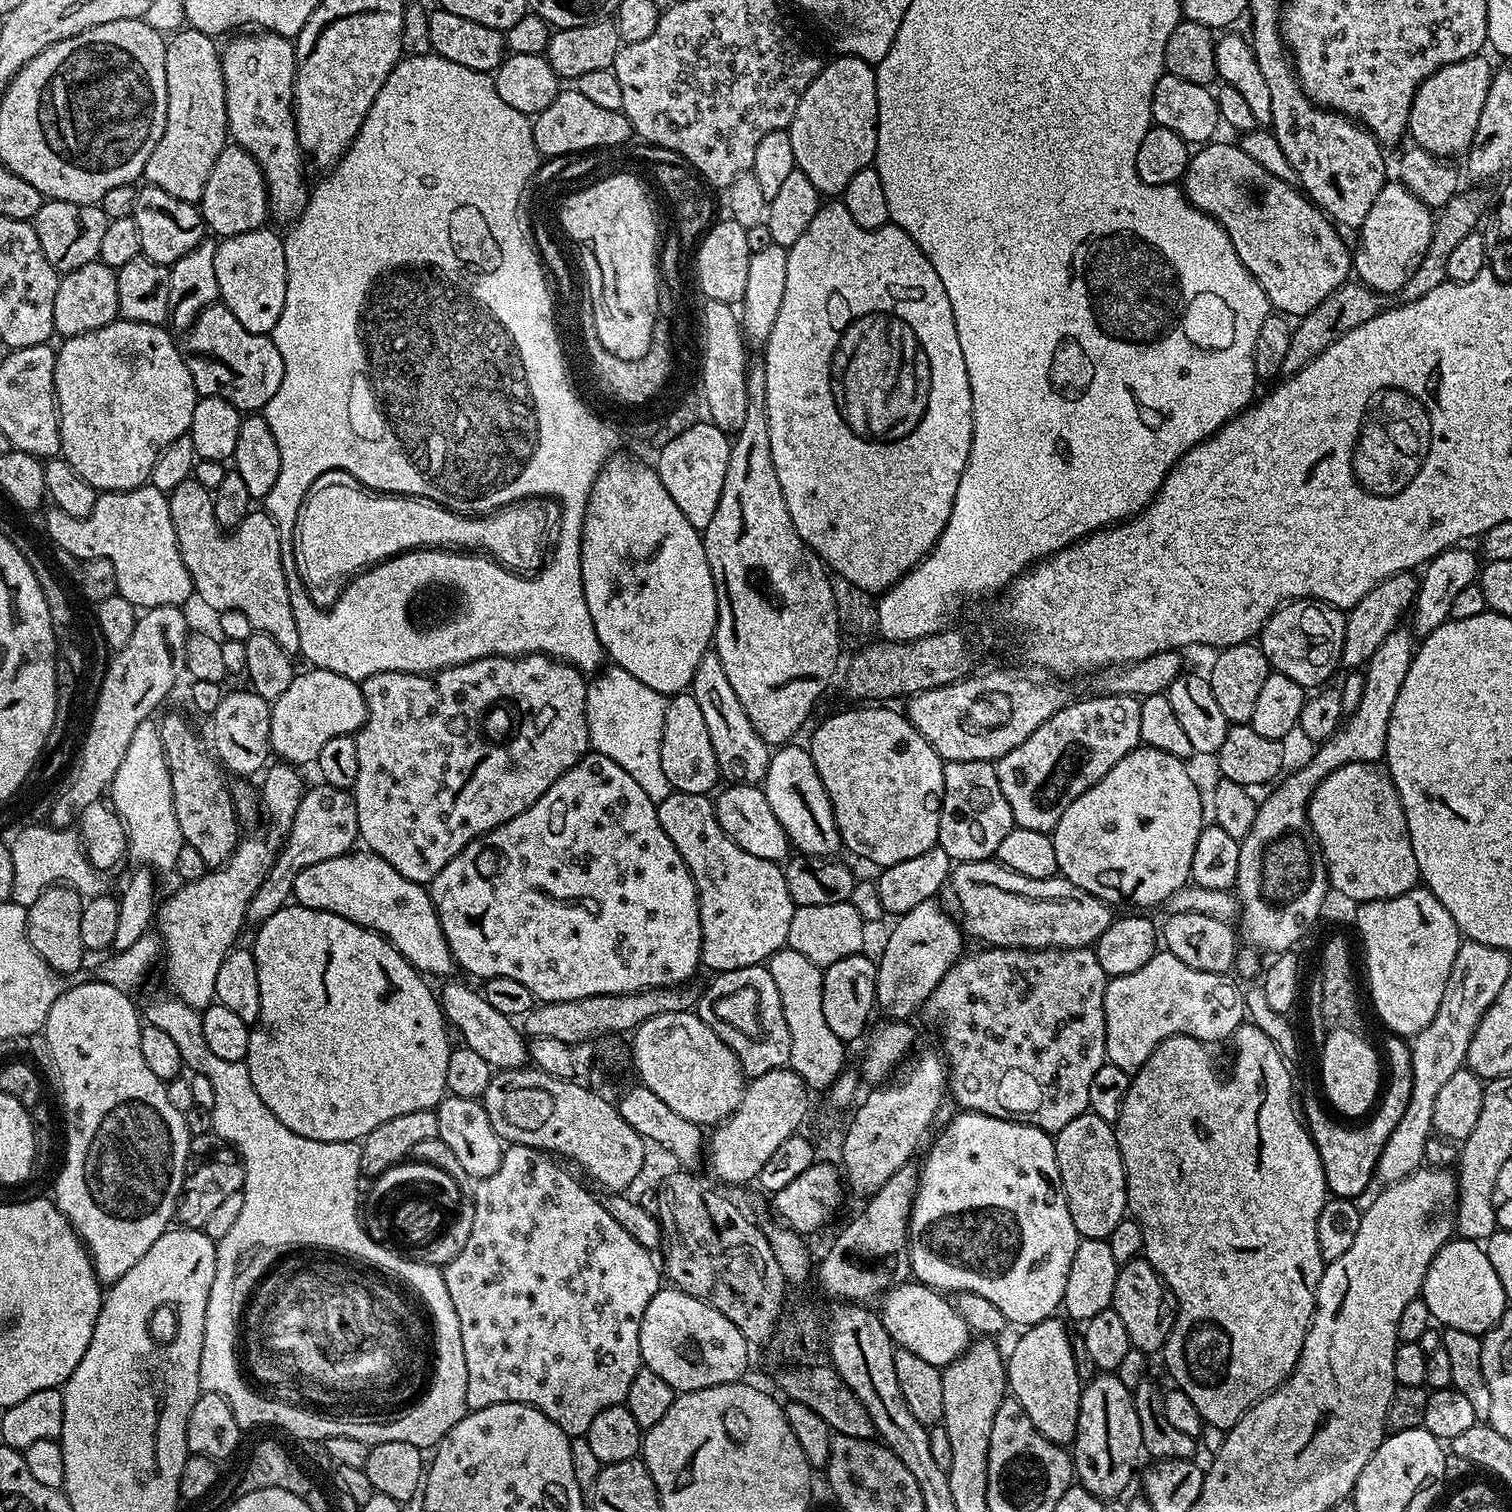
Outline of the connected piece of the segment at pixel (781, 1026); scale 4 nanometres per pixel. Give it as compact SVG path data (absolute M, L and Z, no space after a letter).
M755 964L742 970L721 972L711 979L708 988L706 984L701 991L694 1012L734 1052L745 1077L789 1067L790 1026L786 1026L778 986L774 986L767 967Z

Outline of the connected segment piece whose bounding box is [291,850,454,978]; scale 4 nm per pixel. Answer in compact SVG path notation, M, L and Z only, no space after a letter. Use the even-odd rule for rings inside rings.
M353 850L326 862L306 866L292 883L291 899L303 908L333 912L389 940L425 977L448 976L454 969L452 951L440 925L431 891L402 878L386 858L367 850Z

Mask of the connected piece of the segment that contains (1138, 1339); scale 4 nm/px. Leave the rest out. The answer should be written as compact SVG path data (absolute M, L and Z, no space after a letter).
M1143 1258L1119 1265L1111 1308L1118 1314L1118 1318L1122 1318L1122 1323L1126 1325L1126 1334L1137 1353L1159 1353L1176 1321L1176 1295L1168 1289L1154 1266L1150 1266L1150 1262Z

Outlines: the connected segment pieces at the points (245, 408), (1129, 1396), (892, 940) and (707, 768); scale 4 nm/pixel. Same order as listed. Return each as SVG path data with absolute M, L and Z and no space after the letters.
M219 302L209 304L198 314L188 331L179 337L178 347L190 378L194 378L197 397L222 398L241 413L256 414L274 398L278 386L282 386L282 354L278 354L271 335L259 336L246 330L228 307Z
M1097 1374L1092 1381L1083 1385L1080 1393L1080 1413L1074 1447L1071 1449L1074 1476L1087 1492L1101 1498L1116 1498L1128 1488L1136 1463L1142 1457L1142 1426L1138 1422L1136 1401L1130 1388L1127 1388L1116 1374Z
M927 900L895 921L876 965L876 1003L879 1011L888 1015L885 1017L904 1022L915 1012L917 1015L938 982L942 982L952 965L960 959L965 951L966 936L961 925L953 917L952 920L944 913L940 902Z
M691 691L675 693L666 706L666 722L662 726L662 771L670 778L670 786L677 792L686 794L709 795L722 777L718 770L718 758L714 754L714 745L710 743L710 734L706 731L706 722L702 719L702 710L692 697Z

